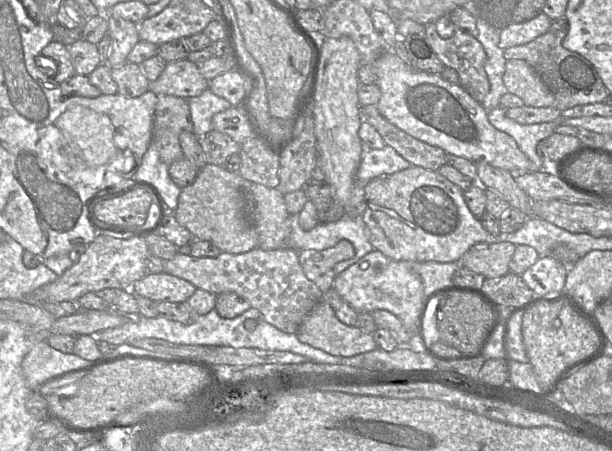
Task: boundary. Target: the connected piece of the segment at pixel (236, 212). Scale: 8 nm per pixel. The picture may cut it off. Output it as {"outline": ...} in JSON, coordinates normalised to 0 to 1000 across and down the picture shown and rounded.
{"outline":[[[337,361],[317,401],[296,417],[284,479],[309,510],[315,530],[338,532],[361,559],[405,559],[422,545],[422,519],[402,477],[397,399],[389,381],[374,381],[361,366]]]}

